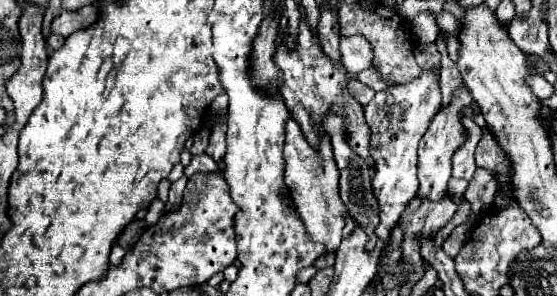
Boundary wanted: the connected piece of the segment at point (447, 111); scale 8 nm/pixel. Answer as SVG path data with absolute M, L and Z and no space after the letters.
M461 85L451 95L449 105L441 107L439 113L433 117L427 133L419 141L419 195L429 199L441 199L447 193L447 181L451 177L451 157L453 153L467 141L469 133L463 125L463 109L473 109L475 99L471 97L471 91Z

